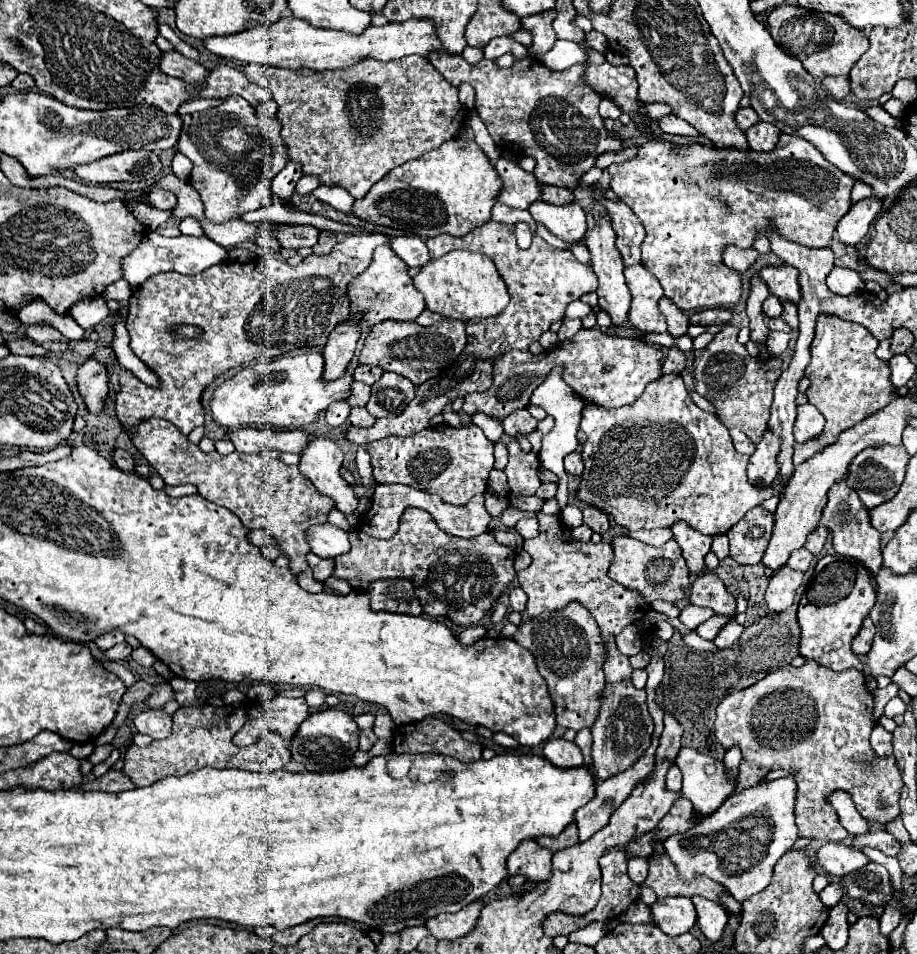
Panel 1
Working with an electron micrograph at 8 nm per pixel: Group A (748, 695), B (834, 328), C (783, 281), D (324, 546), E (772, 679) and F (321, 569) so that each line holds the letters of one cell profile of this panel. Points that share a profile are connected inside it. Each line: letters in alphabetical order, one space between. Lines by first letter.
A E
B
C
D
F

